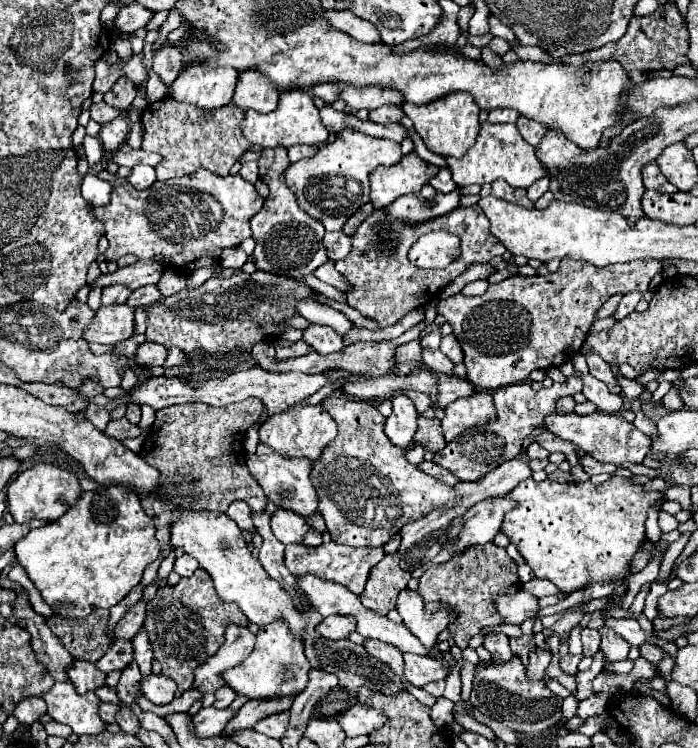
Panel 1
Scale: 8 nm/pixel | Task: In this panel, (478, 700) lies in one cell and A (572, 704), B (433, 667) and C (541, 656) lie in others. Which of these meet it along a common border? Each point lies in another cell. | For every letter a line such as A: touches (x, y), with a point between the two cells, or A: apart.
A: touches (560, 709)
B: apart
C: touches (530, 678)

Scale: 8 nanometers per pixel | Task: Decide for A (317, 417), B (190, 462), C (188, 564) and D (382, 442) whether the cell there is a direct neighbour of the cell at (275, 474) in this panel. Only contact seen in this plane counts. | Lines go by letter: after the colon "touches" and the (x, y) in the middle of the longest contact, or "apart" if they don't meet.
A: touches (294, 457)
B: touches (255, 479)
C: apart
D: touches (313, 486)

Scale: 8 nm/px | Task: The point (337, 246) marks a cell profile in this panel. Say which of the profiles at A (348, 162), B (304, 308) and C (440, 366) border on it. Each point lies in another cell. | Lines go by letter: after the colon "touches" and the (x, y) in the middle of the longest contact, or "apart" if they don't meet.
A: touches (333, 231)
B: apart
C: apart

